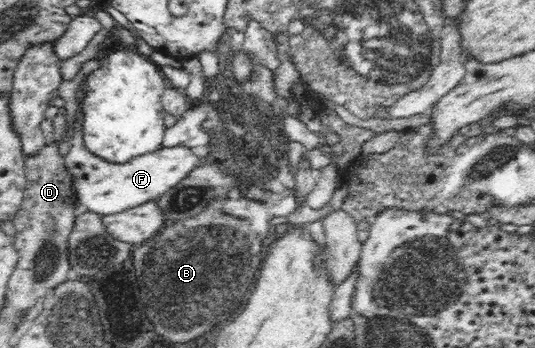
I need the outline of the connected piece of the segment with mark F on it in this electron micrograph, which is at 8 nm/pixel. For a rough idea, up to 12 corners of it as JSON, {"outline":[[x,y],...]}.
{"outline":[[78,110],[64,163],[76,204],[107,216],[158,199],[204,164],[162,146],[125,164],[87,150]]}

